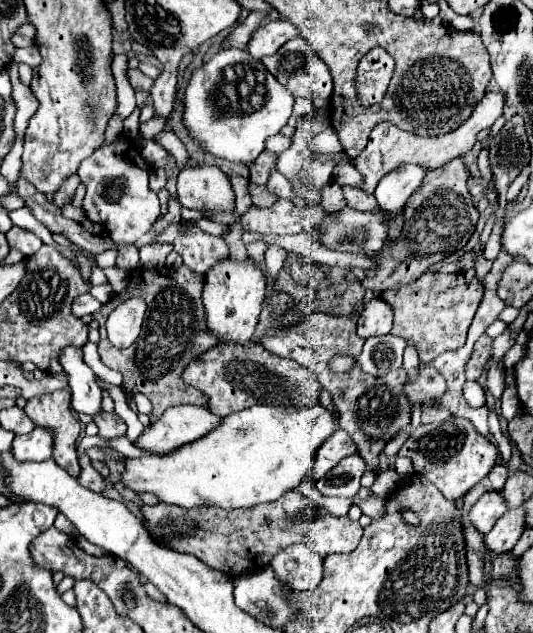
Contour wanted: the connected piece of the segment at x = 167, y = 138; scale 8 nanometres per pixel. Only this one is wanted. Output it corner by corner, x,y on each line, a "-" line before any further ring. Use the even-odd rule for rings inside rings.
164,130
164,132
156,134
152,140
154,140
156,144
164,146
164,148
166,148
174,158
176,158
176,168
182,170
182,164
184,164
184,160
188,158
188,152
186,152
186,148
182,146
182,142
176,138
176,134

